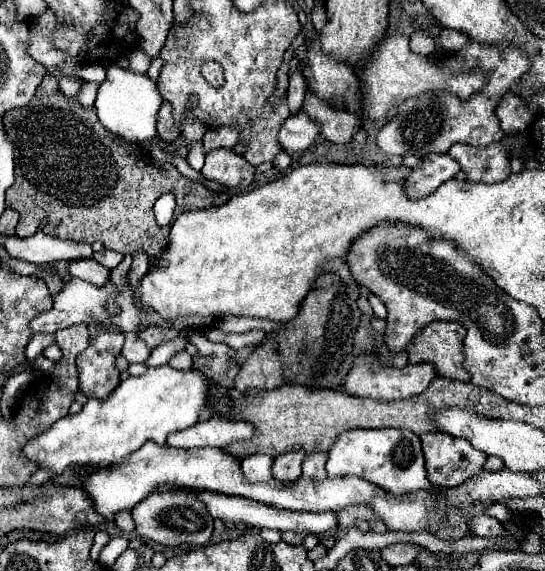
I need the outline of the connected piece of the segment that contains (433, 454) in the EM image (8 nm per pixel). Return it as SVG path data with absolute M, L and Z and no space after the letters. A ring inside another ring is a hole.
M424 433L420 439L428 479L436 487L458 487L478 475L484 467L486 455L476 451L464 439L456 439L444 433Z

